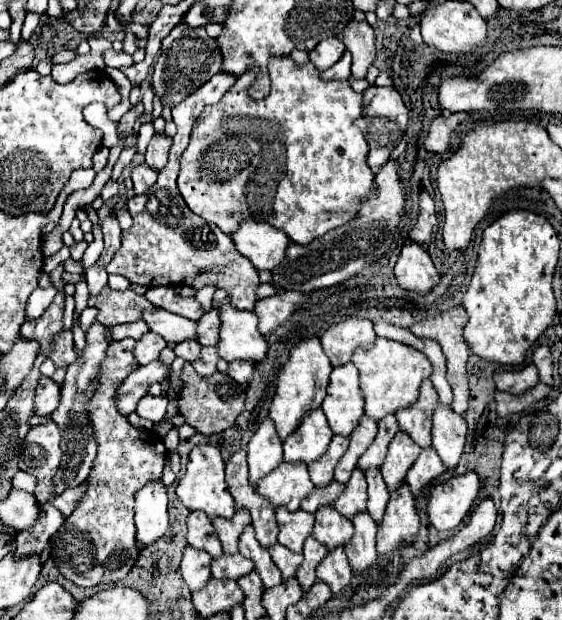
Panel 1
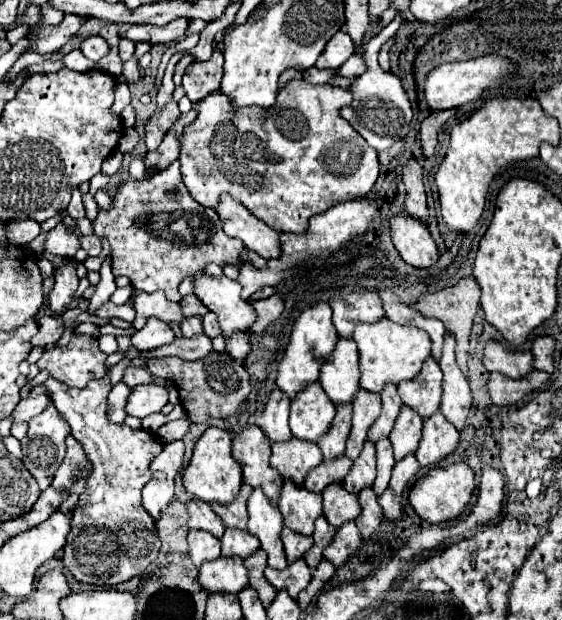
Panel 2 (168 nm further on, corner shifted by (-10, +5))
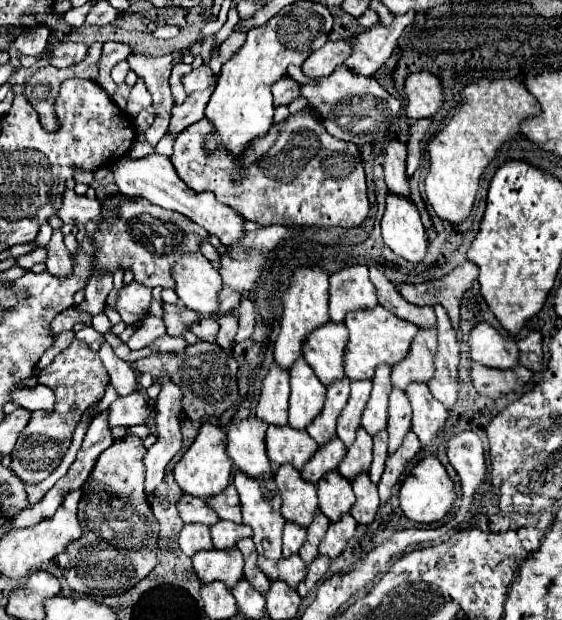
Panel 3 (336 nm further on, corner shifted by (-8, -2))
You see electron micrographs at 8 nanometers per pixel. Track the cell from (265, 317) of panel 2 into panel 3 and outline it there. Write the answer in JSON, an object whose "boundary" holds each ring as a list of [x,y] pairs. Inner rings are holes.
{"boundary":[[[243,298],[239,308],[237,308],[237,318],[239,318],[239,332],[237,332],[235,340],[241,342],[241,340],[247,340],[253,334],[253,330],[255,330],[255,322],[257,322],[255,304],[251,300]]]}

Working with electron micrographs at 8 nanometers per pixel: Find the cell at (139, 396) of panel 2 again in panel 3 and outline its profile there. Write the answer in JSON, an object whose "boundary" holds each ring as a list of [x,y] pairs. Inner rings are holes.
{"boundary":[[[133,392],[129,396],[117,398],[109,406],[109,426],[115,428],[115,426],[147,424],[151,414],[153,414],[153,406],[149,408],[145,396],[139,392]]]}

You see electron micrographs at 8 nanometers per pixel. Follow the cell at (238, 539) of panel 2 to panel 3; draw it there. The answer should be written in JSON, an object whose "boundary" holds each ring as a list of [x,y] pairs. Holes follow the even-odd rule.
{"boundary":[[[219,520],[217,524],[211,526],[213,546],[215,546],[217,550],[229,550],[229,548],[233,548],[241,538],[249,538],[251,534],[253,534],[253,530],[249,530],[249,526],[235,524],[235,522]]]}

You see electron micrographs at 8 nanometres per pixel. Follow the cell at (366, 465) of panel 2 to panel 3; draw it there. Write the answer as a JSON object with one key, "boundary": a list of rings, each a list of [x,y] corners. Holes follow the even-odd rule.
{"boundary":[[[359,428],[359,430],[357,430],[357,440],[355,440],[355,444],[347,448],[347,454],[345,454],[341,466],[337,468],[337,472],[339,472],[345,480],[353,482],[353,478],[355,478],[357,474],[369,470],[371,458],[373,458],[373,440],[371,440],[371,436],[369,436],[363,428]]]}

